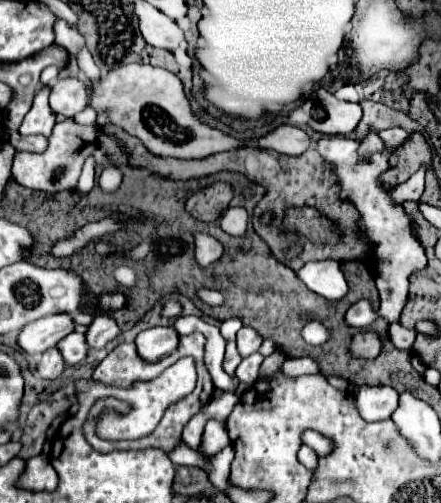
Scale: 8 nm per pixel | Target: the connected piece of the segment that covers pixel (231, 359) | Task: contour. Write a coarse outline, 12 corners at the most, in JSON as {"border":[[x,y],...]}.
{"border":[[227,344],[223,370],[235,374],[243,358],[235,344]]}

